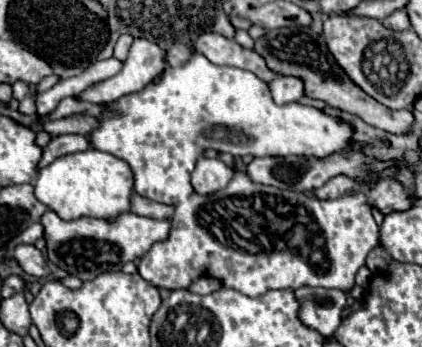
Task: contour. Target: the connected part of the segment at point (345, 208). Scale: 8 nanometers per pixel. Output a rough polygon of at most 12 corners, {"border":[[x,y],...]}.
{"border":[[252,185],[176,205],[138,275],[246,297],[350,293],[380,227],[362,191]]}

